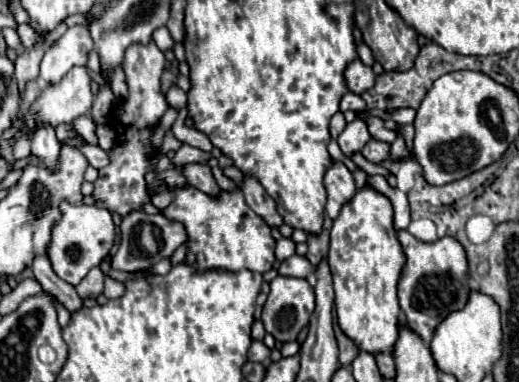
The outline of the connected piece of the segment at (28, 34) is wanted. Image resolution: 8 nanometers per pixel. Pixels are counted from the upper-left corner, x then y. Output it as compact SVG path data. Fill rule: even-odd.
M19 25L17 33L19 33L19 37L21 37L25 49L31 49L33 45L37 45L37 43L43 41L43 35L37 33L37 31L35 31L33 27L29 27L29 25Z

